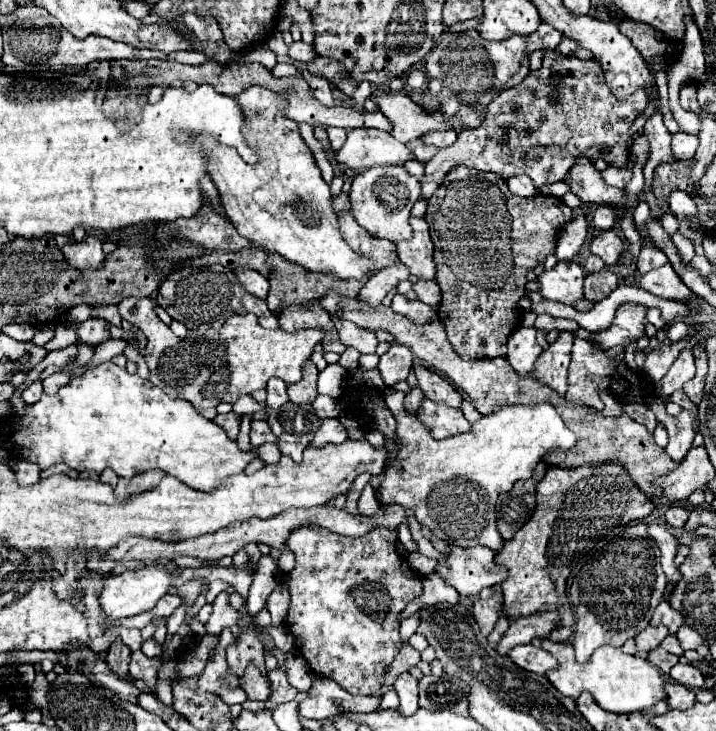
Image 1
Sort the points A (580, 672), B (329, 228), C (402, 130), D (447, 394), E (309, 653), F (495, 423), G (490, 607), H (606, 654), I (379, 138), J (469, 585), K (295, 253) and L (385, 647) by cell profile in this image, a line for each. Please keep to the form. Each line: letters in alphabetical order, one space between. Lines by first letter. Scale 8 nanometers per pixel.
A H
B K
C
D
E L
F
G
I
J

